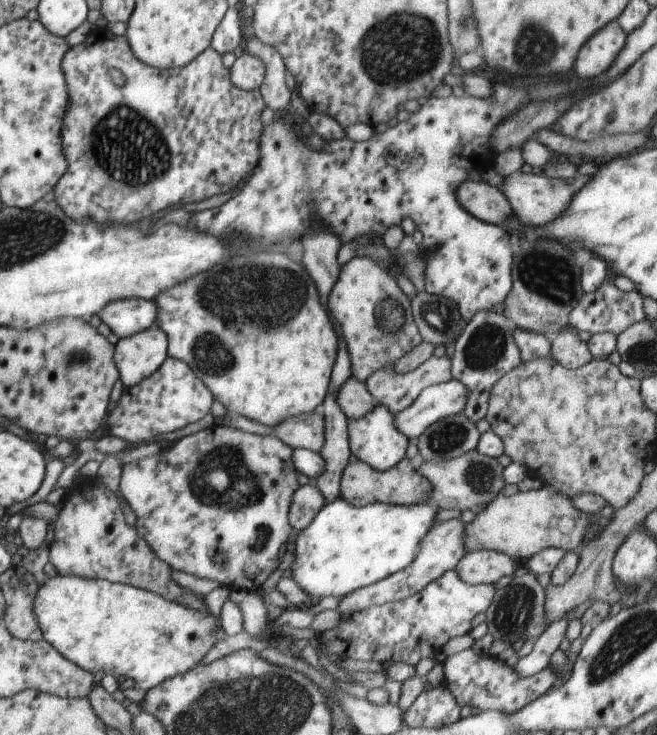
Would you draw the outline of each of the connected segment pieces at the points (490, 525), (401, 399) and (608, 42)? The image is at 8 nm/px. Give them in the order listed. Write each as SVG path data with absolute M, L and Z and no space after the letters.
M545 485L537 490L517 492L511 496L497 495L464 528L464 550L494 550L528 560L546 548L566 551L578 550L583 543L590 524L598 524L599 514L590 515L576 510L573 498Z
M432 355L424 364L421 364L414 370L410 370L410 372L404 372L404 374L394 372L394 367L395 366L392 364L386 364L386 368L376 370L365 382L370 394L375 398L376 402L384 404L392 414L402 412L405 408L412 406L414 400L418 398L418 395L425 388L440 383L446 383L453 378L451 375L451 359L446 355Z
M617 19L602 26L578 52L574 66L577 78L592 80L604 74L624 48L626 36Z

